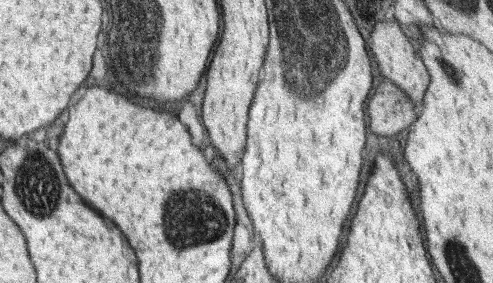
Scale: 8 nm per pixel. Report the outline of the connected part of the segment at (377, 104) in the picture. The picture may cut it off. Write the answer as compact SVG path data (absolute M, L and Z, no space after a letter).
M385 81L376 87L372 99L368 101L370 129L379 136L399 135L400 131L409 128L418 116L418 109L408 94L392 81Z

